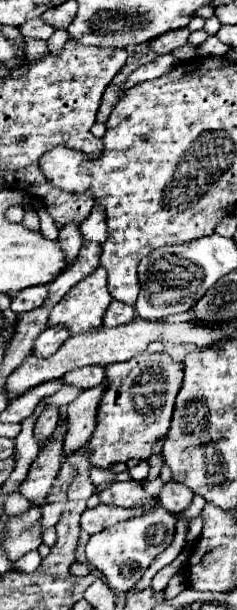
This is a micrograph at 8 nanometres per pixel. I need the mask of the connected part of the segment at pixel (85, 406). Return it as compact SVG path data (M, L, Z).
M99 384L91 390L81 392L69 406L67 406L67 434L63 440L63 454L69 456L81 450L89 436L93 434L93 424L97 422L97 400L101 400L105 384Z

